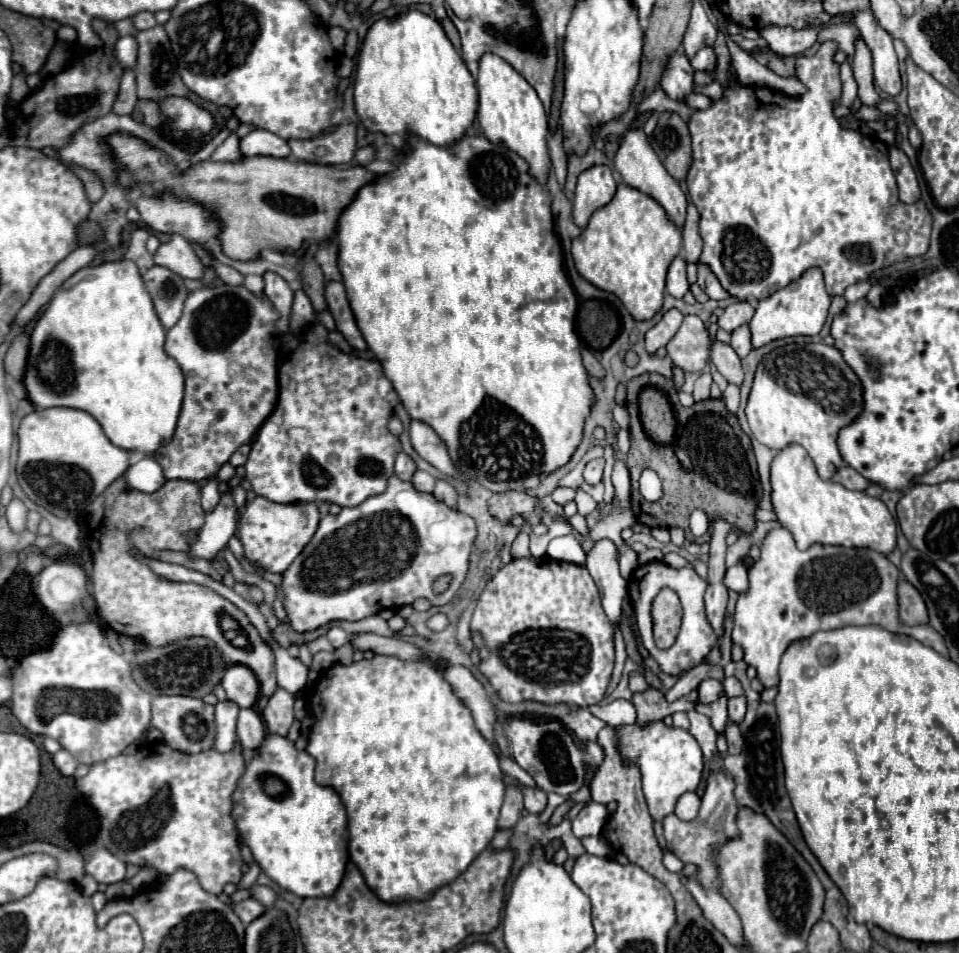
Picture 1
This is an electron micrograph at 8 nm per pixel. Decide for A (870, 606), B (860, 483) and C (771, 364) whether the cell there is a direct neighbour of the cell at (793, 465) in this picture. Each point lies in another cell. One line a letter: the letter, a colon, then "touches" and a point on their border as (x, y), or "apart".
A: touches (827, 544)
B: touches (846, 487)
C: touches (808, 456)

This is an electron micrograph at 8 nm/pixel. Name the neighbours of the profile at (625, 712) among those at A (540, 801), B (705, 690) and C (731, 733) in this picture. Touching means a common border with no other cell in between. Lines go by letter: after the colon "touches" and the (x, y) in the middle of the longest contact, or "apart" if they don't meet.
A: apart
B: apart
C: apart

